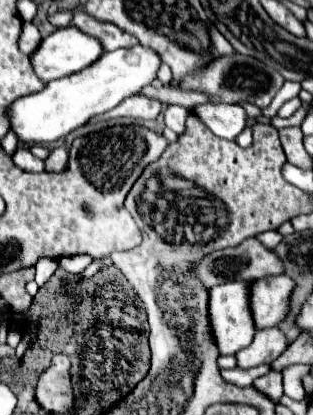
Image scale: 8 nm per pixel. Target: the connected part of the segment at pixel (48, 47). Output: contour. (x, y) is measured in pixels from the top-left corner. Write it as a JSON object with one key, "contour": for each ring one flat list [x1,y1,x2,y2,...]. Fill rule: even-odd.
{"contour":[[69,25,69,27,57,29,51,35,47,35,39,43,39,47,31,53,29,59,31,59,31,67,37,73,37,77,43,83,49,83,53,79,59,79,59,77,65,77,65,75,81,71,83,67,87,67,93,61,97,61,101,57,101,53,103,53,103,47,101,47,101,43,95,37,91,37,91,35,87,35,87,33,83,33,83,31,79,31,79,29]]}

